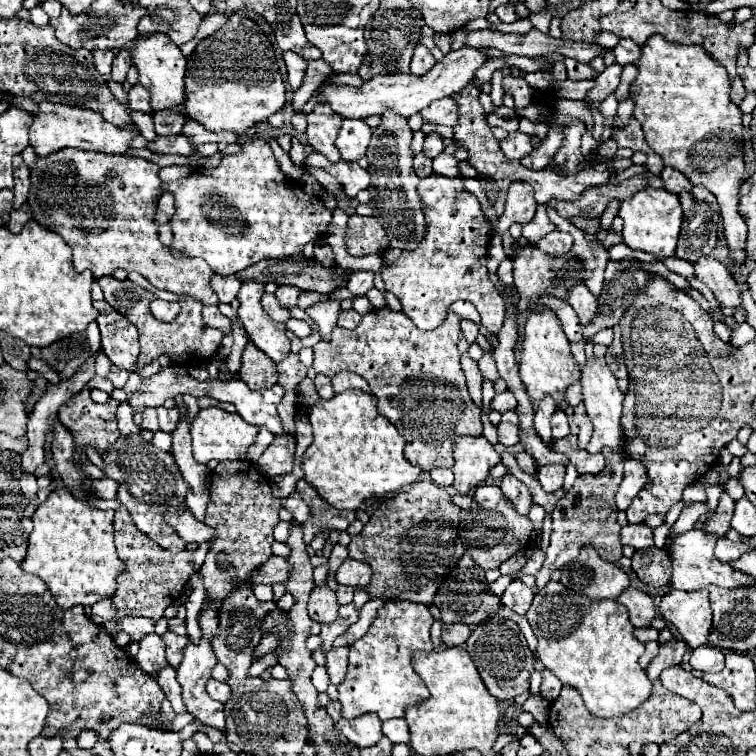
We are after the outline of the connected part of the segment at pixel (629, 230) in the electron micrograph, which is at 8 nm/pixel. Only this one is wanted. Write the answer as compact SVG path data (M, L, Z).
M646 187L646 189L634 193L630 199L622 201L618 215L624 221L622 235L624 235L624 243L630 249L646 251L646 253L654 255L656 259L664 259L664 257L674 255L680 225L682 225L682 209L680 209L678 195L672 195L666 189Z

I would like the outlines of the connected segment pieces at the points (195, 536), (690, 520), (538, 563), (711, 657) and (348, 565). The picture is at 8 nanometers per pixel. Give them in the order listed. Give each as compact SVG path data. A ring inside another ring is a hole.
M184 509L180 517L176 513L174 527L186 543L204 543L204 541L210 541L214 537L214 529L196 521L188 509Z
M694 505L694 507L686 507L682 513L680 513L680 517L678 517L678 521L670 527L670 531L672 533L684 533L684 531L688 531L688 529L692 529L694 527L694 523L700 519L700 515L704 515L704 513L708 513L708 505Z
M535 548L526 565L519 571L509 575L512 580L516 580L522 575L535 575L542 567L545 560L545 553L540 548Z
M702 645L692 651L690 665L696 671L706 671L706 673L718 673L724 669L724 651L712 645Z
M348 557L348 559L340 565L340 569L336 571L336 581L338 581L340 585L364 587L364 585L368 585L370 577L372 577L370 567L368 567L366 563L360 563L360 561L356 561L356 559L350 559L350 557Z

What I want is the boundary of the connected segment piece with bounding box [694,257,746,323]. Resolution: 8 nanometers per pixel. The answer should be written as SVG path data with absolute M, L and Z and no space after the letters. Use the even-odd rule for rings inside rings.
M702 257L698 263L694 263L694 269L696 269L696 277L712 289L718 303L722 307L734 309L734 315L732 315L734 321L744 323L746 315L740 305L740 285L734 281L728 267L712 257Z

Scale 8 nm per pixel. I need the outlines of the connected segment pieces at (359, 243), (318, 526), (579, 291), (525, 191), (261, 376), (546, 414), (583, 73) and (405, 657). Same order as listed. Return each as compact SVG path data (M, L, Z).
M350 215L346 227L346 249L354 257L384 253L390 247L386 231L376 217Z
M300 481L296 489L300 491L304 503L310 507L310 515L312 515L312 519L302 525L306 545L314 539L314 535L324 531L344 531L356 519L354 511L338 511L332 509L324 499L320 501L320 497L316 497L316 491L308 483Z
M576 283L574 287L570 287L564 301L568 301L568 305L574 307L580 321L590 321L596 315L596 309L598 309L596 297L582 283Z
M514 181L508 187L508 195L506 195L506 203L504 203L504 213L500 215L498 227L500 227L500 235L504 231L508 231L508 227L512 223L528 223L536 213L536 201L534 201L534 193L532 193L532 185L522 183L522 181Z
M248 341L242 353L242 367L238 371L238 377L250 389L272 387L278 381L276 363L264 351L260 351L252 341Z
M546 397L544 401L540 401L540 405L536 407L536 415L534 415L534 429L538 433L538 437L542 441L546 441L546 445L552 443L552 435L550 435L550 417L556 411L556 405L552 401L552 397Z
M564 59L564 65L568 69L568 79L570 81L580 81L580 79L596 79L598 71L594 71L590 65L578 63L574 59Z
M388 599L368 629L368 633L350 645L350 663L346 679L338 685L342 717L356 719L364 713L376 713L380 721L404 717L408 705L416 705L428 697L428 689L420 675L412 669L410 659L416 651L432 651L430 625L432 613L422 603Z

